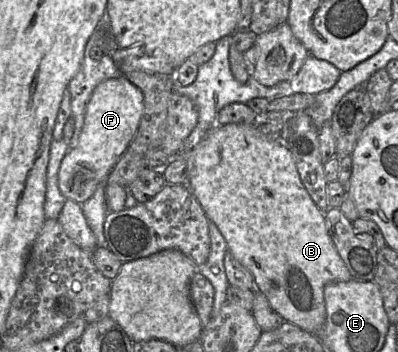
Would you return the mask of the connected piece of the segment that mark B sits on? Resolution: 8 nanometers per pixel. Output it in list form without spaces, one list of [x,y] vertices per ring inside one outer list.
[[[258,124],[215,125],[199,138],[192,138],[192,170],[187,185],[203,208],[210,221],[216,224],[226,240],[228,250],[253,275],[256,289],[261,291],[268,299],[271,307],[280,314],[285,321],[296,324],[311,334],[320,336],[320,331],[326,321],[326,307],[323,295],[324,287],[331,282],[347,282],[352,280],[351,274],[340,257],[331,239],[326,223],[325,214],[319,210],[308,191],[304,187],[298,173],[293,154],[286,143],[268,140],[258,129]]]

